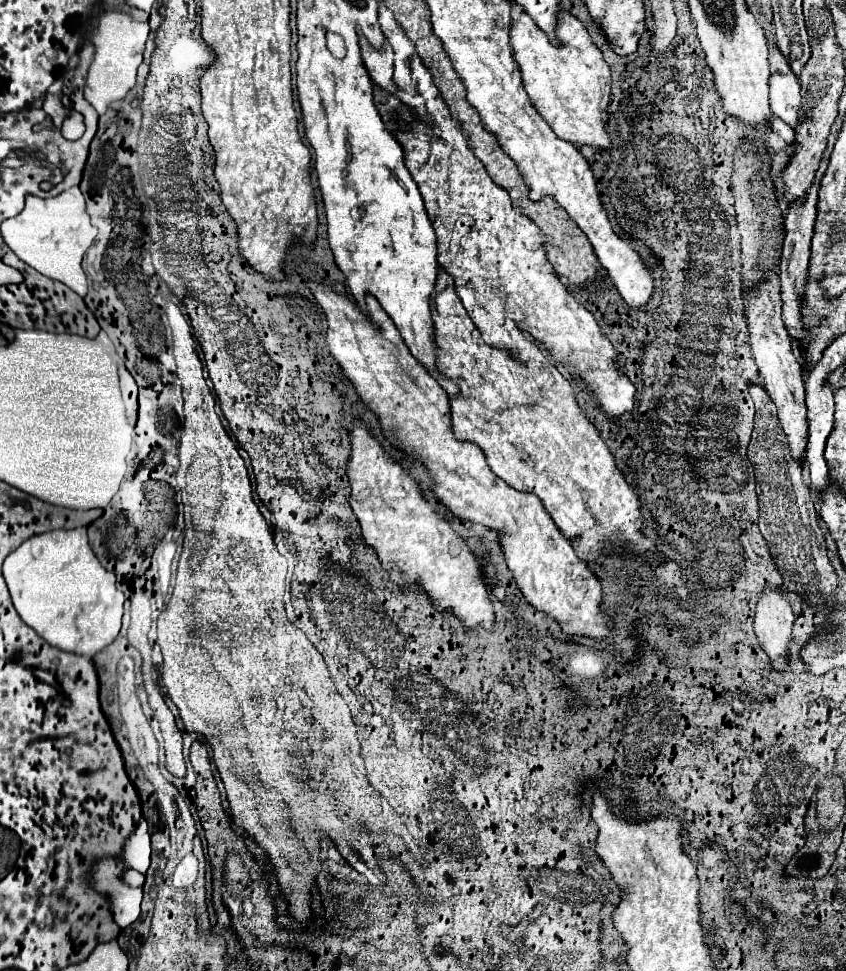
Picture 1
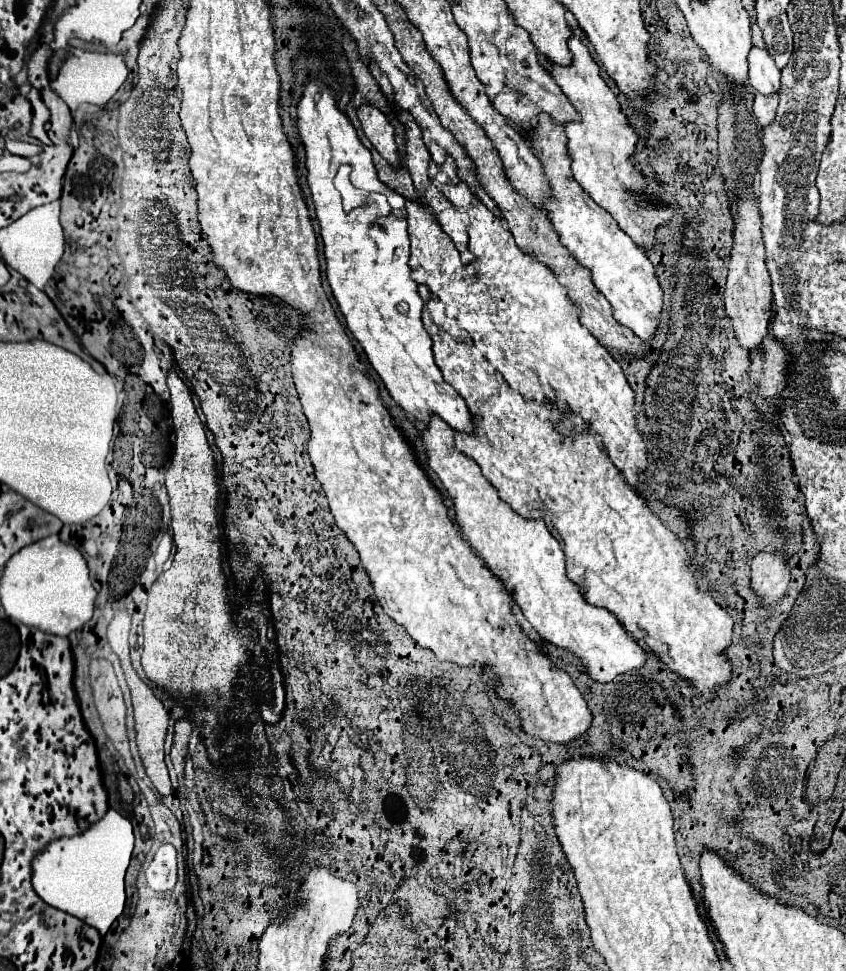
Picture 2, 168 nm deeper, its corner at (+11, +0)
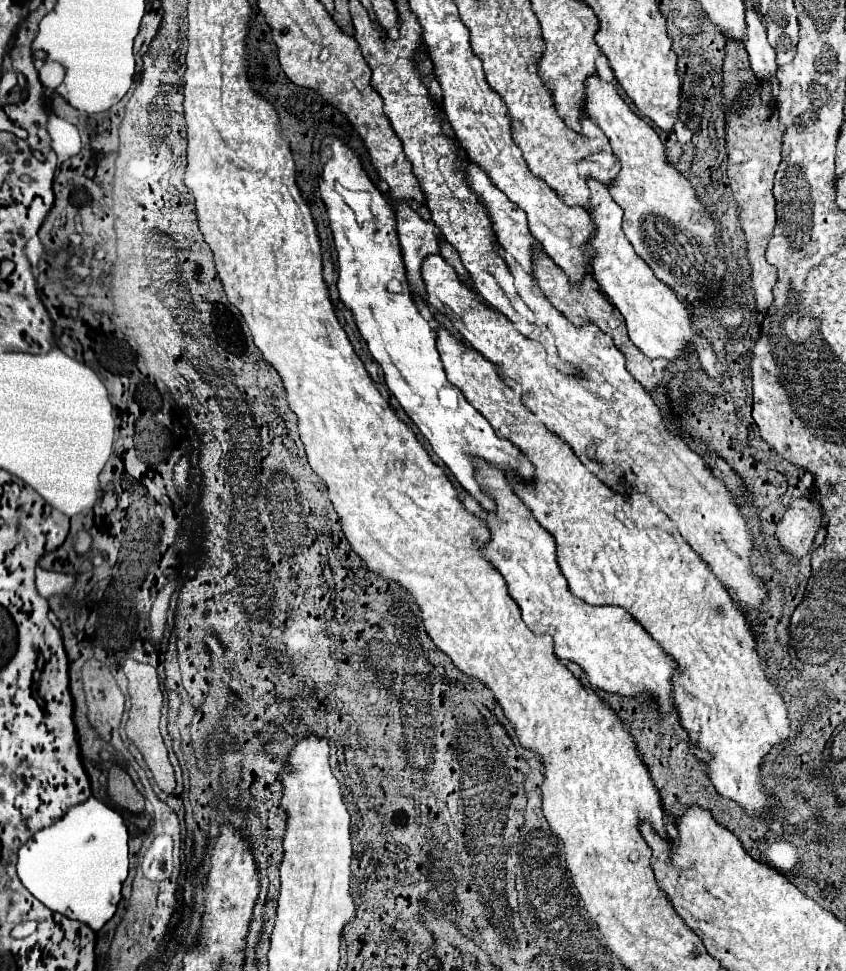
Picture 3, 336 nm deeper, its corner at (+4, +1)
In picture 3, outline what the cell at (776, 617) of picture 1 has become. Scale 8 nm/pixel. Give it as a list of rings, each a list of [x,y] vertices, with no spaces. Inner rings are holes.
[[[817,493],[799,497],[777,523],[777,537],[787,553],[805,553],[813,545],[815,535],[823,523],[823,509]]]

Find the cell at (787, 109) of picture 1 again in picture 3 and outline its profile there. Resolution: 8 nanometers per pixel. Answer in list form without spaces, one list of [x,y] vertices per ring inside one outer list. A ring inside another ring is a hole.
[[[745,7],[745,23],[747,23],[747,31],[745,31],[745,49],[749,53],[749,61],[751,61],[751,69],[755,73],[757,79],[769,79],[775,75],[777,71],[777,63],[775,63],[775,51],[767,41],[767,33],[765,27],[761,23],[759,11],[755,7]]]

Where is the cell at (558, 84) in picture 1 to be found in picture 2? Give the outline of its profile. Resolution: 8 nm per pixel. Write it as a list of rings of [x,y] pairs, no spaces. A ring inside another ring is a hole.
[[[572,36],[568,40],[568,48],[572,52],[572,62],[568,66],[558,66],[556,62],[550,62],[546,58],[540,58],[538,62],[550,72],[554,82],[560,86],[560,90],[566,94],[566,98],[580,114],[578,122],[564,124],[564,132],[568,136],[566,146],[568,146],[568,156],[572,160],[574,178],[590,194],[590,198],[598,202],[598,206],[602,206],[614,216],[618,226],[626,230],[626,234],[640,248],[652,248],[654,230],[660,224],[668,224],[672,212],[642,202],[640,192],[644,188],[644,178],[640,176],[638,168],[632,164],[638,134],[628,126],[626,116],[622,114],[614,92],[602,80],[600,68],[592,60],[586,44],[580,42],[576,36]]]

